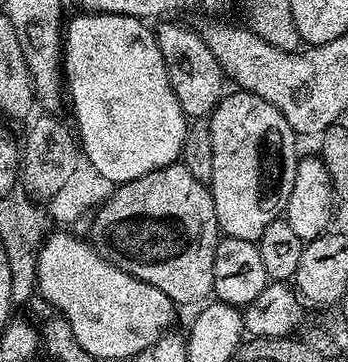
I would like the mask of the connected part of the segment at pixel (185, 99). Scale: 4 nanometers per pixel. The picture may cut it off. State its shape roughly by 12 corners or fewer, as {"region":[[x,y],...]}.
{"region":[[157,27],[160,56],[187,119],[206,120],[224,93],[197,29]]}

